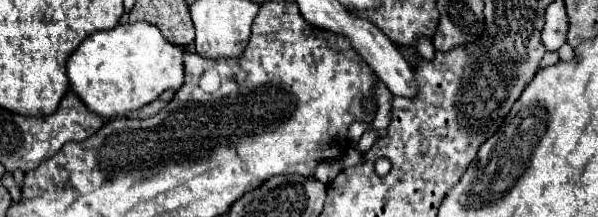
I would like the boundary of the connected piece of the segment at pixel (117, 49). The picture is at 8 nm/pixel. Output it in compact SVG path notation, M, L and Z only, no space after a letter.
M136 22L136 24L118 24L112 30L96 32L88 36L68 58L66 62L66 76L70 82L70 90L78 94L78 98L84 102L84 106L98 114L104 120L122 118L130 110L140 110L152 100L156 100L164 90L178 90L184 82L184 66L182 66L182 54L184 48L176 46L154 28L154 24L148 22Z

